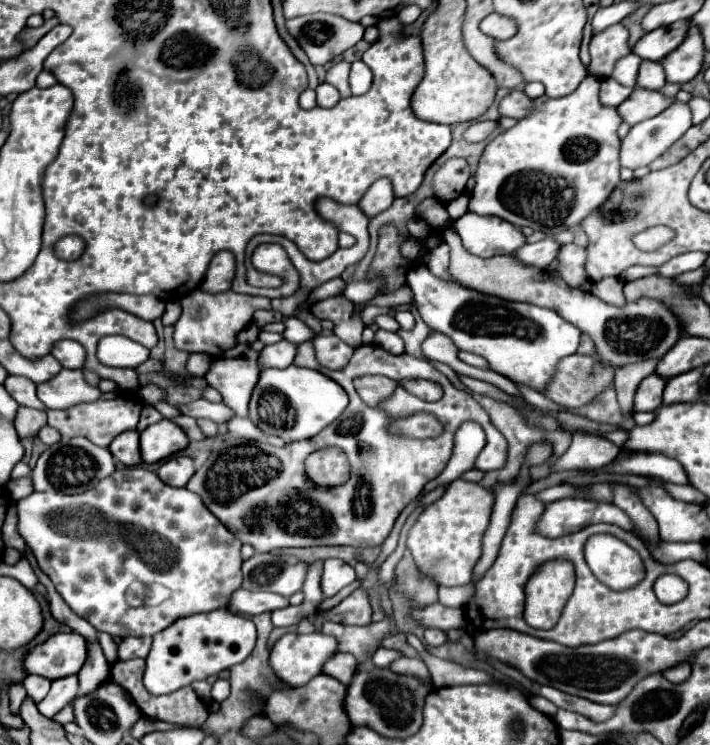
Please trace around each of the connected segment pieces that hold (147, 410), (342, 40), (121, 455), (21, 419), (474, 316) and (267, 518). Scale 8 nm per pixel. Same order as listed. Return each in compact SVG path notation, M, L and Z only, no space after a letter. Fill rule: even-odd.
M145 405L143 411L141 411L141 421L139 421L139 425L137 425L137 431L147 429L151 423L157 423L157 421L161 421L161 419L163 419L163 415L161 415L157 409L153 409L151 405Z
M329 13L295 17L295 19L289 19L285 23L285 27L295 37L295 41L301 45L301 49L307 53L307 57L313 65L325 65L331 59L335 59L337 55L341 55L343 51L347 51L349 47L357 45L363 39L363 31L365 31L365 27L361 23L351 23L351 21L345 21L343 17L329 15Z
M135 429L131 431L123 431L121 435L117 435L111 445L109 451L123 463L123 465L139 465L141 463L141 453L139 453L139 433Z
M20 406L15 418L15 429L19 437L35 437L39 429L47 425L47 413L35 411L33 408Z
M425 265L409 271L407 285L413 291L413 303L431 329L449 335L461 351L471 351L487 359L491 371L533 391L541 393L551 383L557 363L573 355L579 347L581 331L551 309L505 301L453 281L437 279Z
M305 341L305 343L301 343L301 345L299 345L299 353L297 353L297 357L295 357L295 365L299 365L299 367L309 367L309 369L315 369L315 371L321 371L321 373L325 373L325 375L327 375L327 377L331 377L331 379L333 379L333 381L337 381L337 383L339 383L339 385L341 385L341 387L343 387L343 389L345 389L345 391L347 391L347 395L349 395L349 405L347 405L347 409L345 409L345 413L343 413L343 415L341 415L341 417L339 417L339 419L337 419L337 421L333 421L333 423L331 423L331 425L327 425L327 429L323 429L323 433L317 433L317 435L315 435L315 437L311 437L311 439L307 439L307 441L293 441L293 443L289 443L289 445L285 445L285 447L271 447L271 445L269 445L269 443L259 443L259 441L249 441L249 439L239 439L239 441L227 441L227 443L225 443L225 445L227 445L227 447L225 447L225 451L221 451L221 449L217 449L217 451L213 451L213 453L211 453L211 455L209 455L209 459L207 459L207 461L205 461L205 463L203 463L203 465L201 465L201 467L199 467L199 469L197 469L197 471L195 471L195 475L193 475L193 477L191 477L191 481L189 481L189 483L187 483L187 489L191 489L191 491L193 491L193 493L197 493L197 495L199 495L199 497L201 497L201 499L203 499L203 503L205 503L205 505L207 505L207 507L209 507L209 509L211 509L211 513L215 513L215 517L219 517L219 521L221 521L221 523L223 523L223 525L225 525L225 527L227 527L227 529L229 529L229 531L233 531L233 533L235 533L235 537L237 537L237 539L239 539L239 541L241 541L241 543L247 543L247 545L251 545L251 547L255 547L255 549L257 549L257 551L261 551L261 553L271 553L271 551L275 551L275 549L285 549L285 547L311 547L311 545L349 545L349 547L357 547L357 549L363 549L363 547L377 547L377 545L381 545L381 543L383 543L383 541L385 541L385 539L387 539L387 535L389 535L389 533L391 533L391 529L393 529L393 525L395 525L395 519L397 519L397 517L399 517L399 513L401 513L401 511L403 511L403 509L405 509L405 507L407 507L407 503L411 503L411 499L415 499L415 497L417 497L417 495L419 495L419 493L421 493L421 483L429 483L429 481L431 481L431 479L435 479L435 477L437 477L437 475L439 475L439 473L441 473L441 471L443 471L443 469L445 469L445 465L447 465L447 461L449 461L449 459L451 459L451 455L453 455L453 443L455 443L455 431L457 431L457 429L459 429L459 425L461 425L461 423L465 423L465 421L475 421L475 423L479 423L479 425L481 425L481 427L482 427L482 428L483 428L483 430L484 430L484 431L485 431L485 435L495 435L495 438L496 438L496 439L495 439L495 440L494 440L494 439L493 439L493 442L495 442L495 443L486 443L486 445L485 445L485 446L484 446L484 447L483 447L483 451L481 451L481 453L479 453L479 455L477 455L477 461L475 461L475 469L479 469L479 471L491 471L491 469L499 469L499 467L503 467L503 463L505 463L505 457L507 457L507 446L508 446L508 445L507 445L507 441L506 441L506 440L505 440L505 439L504 439L504 437L503 437L503 435L501 435L501 434L500 434L500 433L499 433L499 431L497 431L497 429L495 429L495 427L493 427L493 425L491 425L491 420L490 420L490 417L489 417L489 415L487 415L487 413L485 413L485 409L483 409L483 407L481 407L481 405L479 405L479 403L477 403L477 401L475 401L475 399L473 399L473 397L471 397L471 395L469 395L469 393L465 393L465 391L461 391L461 389L457 389L457 387L453 387L453 385L451 385L451 383L449 383L449 379L447 379L447 377L445 377L445 375L443 375L443 373L439 373L439 371L437 371L437 369L435 369L435 367L433 367L433 365L431 365L431 363L429 363L429 361L427 361L427 359L419 359L419 357L413 357L413 355L407 355L407 353L403 353L403 355L391 355L391 353L389 353L389 351L385 351L385 349L383 349L383 347L379 347L379 345L375 345L375 343L371 343L371 345L361 345L361 347L357 347L357 349L355 349L355 351L353 351L353 357L351 357L351 361L349 361L349 363L347 363L347 365L345 365L345 367L343 367L343 369L339 369L339 371L331 371L331 369L325 369L325 367L321 367L321 365L319 365L319 361L317 361L317 357L315 357L315 349L313 349L313 341ZM359 375L387 375L387 377L391 377L391 379L393 379L393 381L403 381L403 379L427 379L427 381L435 381L435 383L439 383L439 385L441 385L441 387L443 387L443 397L441 397L441 399L439 399L439 401L435 401L435 403L427 403L427 401L423 401L423 399L421 399L421 397L417 397L417 395L413 395L413 393L409 393L409 391L407 391L407 389L405 389L405 387L401 387L401 385L397 385L397 391L395 391L395 393L393 393L393 397L391 397L391 399L387 399L387 401L385 401L385 403L383 403L383 407L381 407L381 409L371 409L371 407L367 407L367 405L365 405L365 403L363 403L363 401L361 401L361 399L359 399L359 395L357 395L357 391L355 391L355 389L353 389L353 379L355 379L355 377L359 377ZM417 411L427 411L427 413L433 413L433 415L435 415L435 417L437 417L437 419L439 419L439 421L441 421L441 423L443 423L443 425L445 425L445 431L443 431L443 435L441 435L441 437L437 437L437 439L425 439L425 441L419 441L419 439L405 439L405 437L393 437L393 435L389 435L389 433L387 433L387 425L389 425L389 423L391 423L391 421L393 421L393 419L395 419L395 417L399 417L399 415L403 415L403 413L417 413ZM323 447L339 447L339 449L343 449L343 451L345 451L345 453L347 453L347 457L349 457L349 461L351 461L351 479L349 479L349 481L347 481L347 483L345 483L345 485L339 485L339 487L333 487L333 489L325 489L325 487L315 487L315 485L313 485L313 481L311 481L311 479L309 479L309 477L307 477L307 475L305 475L305 469L303 469L303 461L305 461L305 459L307 459L307 457L309 457L309 455L311 455L311 453L313 453L313 451L319 451L319 449L323 449Z

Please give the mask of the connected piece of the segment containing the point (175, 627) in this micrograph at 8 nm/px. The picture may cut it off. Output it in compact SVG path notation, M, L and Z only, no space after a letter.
M215 609L209 613L195 613L183 617L157 633L147 657L143 683L153 695L167 695L193 681L217 675L241 663L255 647L255 625L251 619L231 613L229 609Z

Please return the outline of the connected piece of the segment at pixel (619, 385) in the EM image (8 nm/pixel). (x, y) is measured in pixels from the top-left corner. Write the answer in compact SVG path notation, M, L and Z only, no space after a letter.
M641 361L639 365L623 365L615 369L615 393L619 399L621 413L627 417L633 415L633 397L639 383L655 373L657 361Z

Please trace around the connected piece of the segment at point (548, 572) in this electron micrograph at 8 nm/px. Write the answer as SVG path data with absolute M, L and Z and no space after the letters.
M559 559L539 567L525 589L525 621L535 629L555 627L569 595L573 593L573 585L575 573L569 561Z

